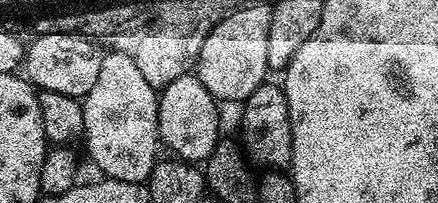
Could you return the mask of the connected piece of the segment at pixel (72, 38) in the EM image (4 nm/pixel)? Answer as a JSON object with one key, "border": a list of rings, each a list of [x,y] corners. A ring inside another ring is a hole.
{"border":[[[52,33],[42,37],[34,36],[32,40],[33,42],[28,42],[25,50],[24,76],[38,90],[46,89],[59,95],[84,99],[99,75],[102,46],[93,38],[84,37],[81,33]]]}

